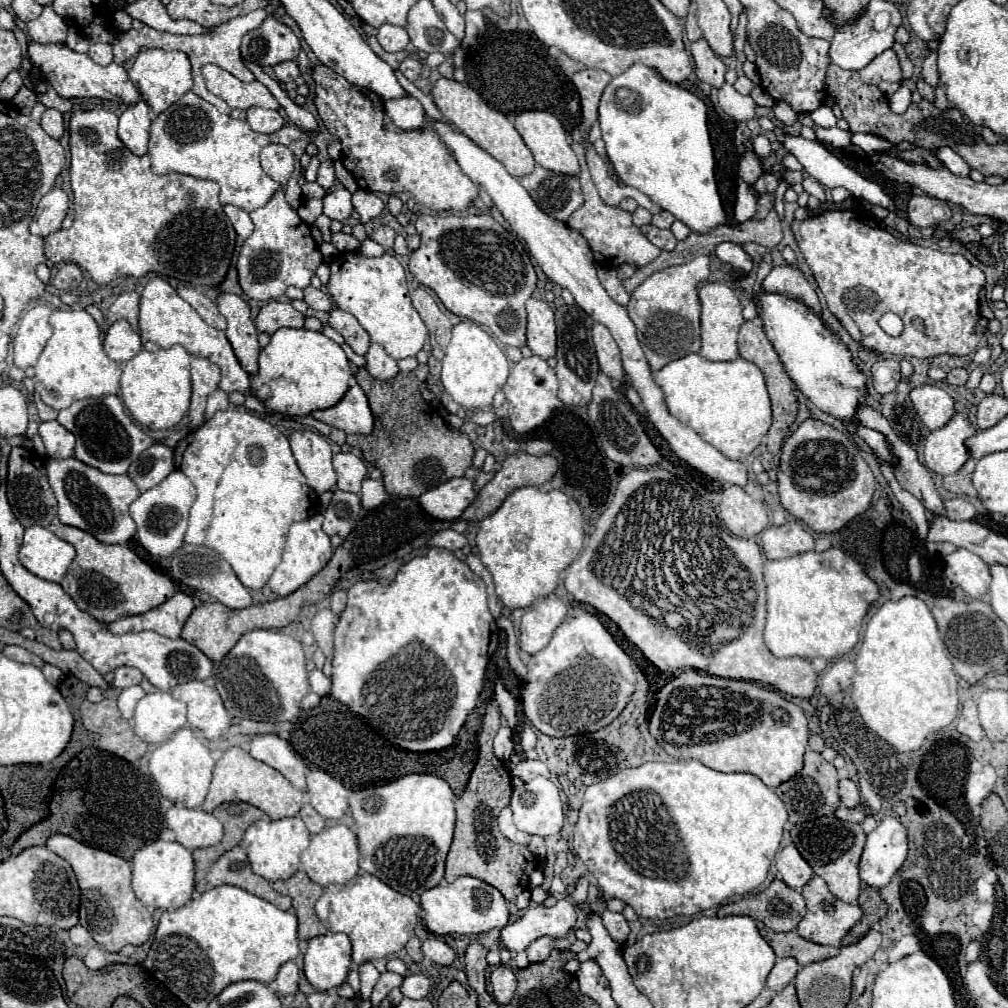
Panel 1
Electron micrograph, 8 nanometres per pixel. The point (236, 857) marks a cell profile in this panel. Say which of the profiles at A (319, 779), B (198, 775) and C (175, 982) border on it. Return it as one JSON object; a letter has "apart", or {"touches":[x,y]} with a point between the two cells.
{"A":"apart","B":"apart","C":{"touches":[252,893]}}

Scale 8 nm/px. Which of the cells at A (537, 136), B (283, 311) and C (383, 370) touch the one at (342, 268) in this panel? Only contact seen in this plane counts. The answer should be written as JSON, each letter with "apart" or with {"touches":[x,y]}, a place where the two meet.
{"A":"apart","B":"apart","C":{"touches":[384,350]}}

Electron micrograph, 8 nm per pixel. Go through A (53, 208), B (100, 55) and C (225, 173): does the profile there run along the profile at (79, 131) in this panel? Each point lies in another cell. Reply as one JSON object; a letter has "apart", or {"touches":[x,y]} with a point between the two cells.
{"A":{"touches":[51,233]},"B":"apart","C":{"touches":[188,175]}}

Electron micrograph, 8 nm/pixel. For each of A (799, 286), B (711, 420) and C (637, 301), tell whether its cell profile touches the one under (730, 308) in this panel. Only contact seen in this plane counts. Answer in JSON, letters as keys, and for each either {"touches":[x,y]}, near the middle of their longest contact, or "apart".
{"A":"apart","B":{"touches":[716,360]},"C":{"touches":[700,314]}}

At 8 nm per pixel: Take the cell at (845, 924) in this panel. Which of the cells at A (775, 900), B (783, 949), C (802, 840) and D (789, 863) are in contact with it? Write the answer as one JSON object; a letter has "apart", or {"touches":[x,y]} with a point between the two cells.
{"A":{"touches":[805,907]},"B":{"touches":[814,941]},"C":{"touches":[832,893]},"D":{"touches":[806,882]}}

